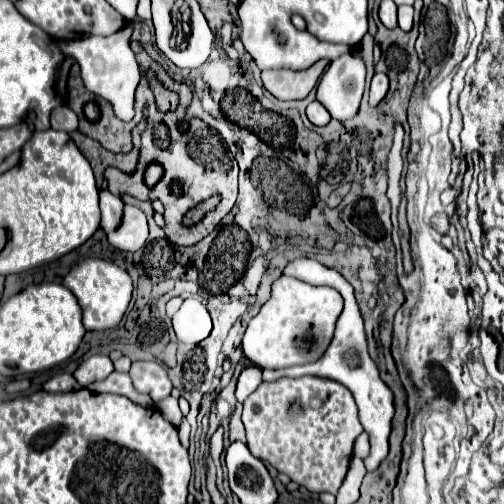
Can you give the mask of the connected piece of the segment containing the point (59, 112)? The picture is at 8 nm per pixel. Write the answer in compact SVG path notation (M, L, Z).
M64 103L52 110L50 120L52 120L52 128L54 128L54 130L72 132L72 130L76 130L76 128L79 127L78 116Z

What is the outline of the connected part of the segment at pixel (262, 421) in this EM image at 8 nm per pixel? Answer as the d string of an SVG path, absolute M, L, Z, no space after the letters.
M302 376L302 378L280 378L276 382L262 382L246 400L242 422L246 426L246 438L250 452L270 462L278 472L288 474L294 482L308 488L310 492L332 492L340 488L348 464L352 458L354 440L362 434L362 424L358 420L356 402L344 384L336 384L336 380L324 380L318 376Z

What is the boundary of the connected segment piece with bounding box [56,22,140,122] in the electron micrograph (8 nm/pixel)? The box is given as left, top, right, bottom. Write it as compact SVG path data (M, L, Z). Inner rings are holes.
M128 22L124 28L120 28L120 32L114 32L112 36L88 36L82 40L56 40L58 48L66 56L76 58L76 62L80 64L84 86L90 92L112 102L114 114L124 122L130 122L134 116L134 108L132 108L134 90L140 80L140 68L138 68L132 48L130 48L132 30L134 30L134 26L132 26L132 22Z

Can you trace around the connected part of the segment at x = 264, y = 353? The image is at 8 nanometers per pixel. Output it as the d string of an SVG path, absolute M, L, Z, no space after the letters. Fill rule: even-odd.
M282 274L272 284L270 300L260 308L246 328L242 340L244 356L258 368L284 368L318 360L332 340L342 304L344 300L334 288L312 286Z

